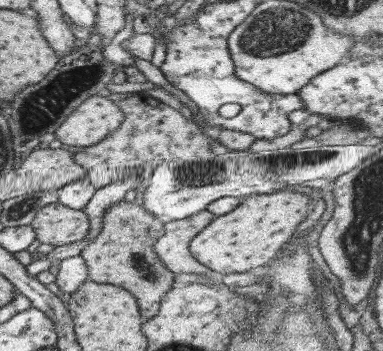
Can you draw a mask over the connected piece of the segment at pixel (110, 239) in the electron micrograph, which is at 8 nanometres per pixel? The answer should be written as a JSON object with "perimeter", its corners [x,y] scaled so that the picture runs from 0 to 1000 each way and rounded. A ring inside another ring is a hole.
{"perimeter":[[[313,567],[308,578],[287,584],[272,601],[264,655],[243,687],[219,701],[206,721],[219,755],[225,755],[227,795],[245,801],[245,806],[282,806],[282,812],[319,818],[319,823],[342,835],[360,869],[368,909],[381,917],[392,903],[407,897],[413,858],[420,858],[431,835],[462,821],[452,806],[452,778],[418,746],[418,735],[407,732],[407,718],[397,704],[399,692],[428,664],[426,638],[423,627],[413,627],[399,613],[392,613],[381,595],[371,595],[366,578]]]}

